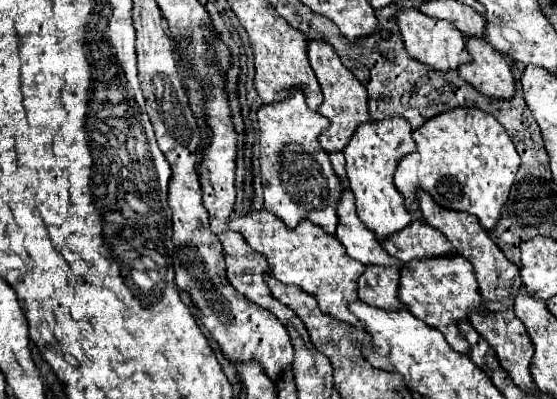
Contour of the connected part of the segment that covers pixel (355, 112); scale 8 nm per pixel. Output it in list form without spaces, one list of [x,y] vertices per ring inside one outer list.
[[[309,39],[307,41],[307,55],[309,55],[309,63],[311,63],[311,67],[313,67],[313,71],[315,71],[317,79],[319,79],[321,91],[323,91],[323,103],[319,105],[319,113],[329,119],[327,131],[323,131],[319,135],[319,145],[327,153],[343,151],[343,147],[349,143],[349,139],[351,139],[353,131],[357,129],[357,125],[361,121],[369,121],[367,91],[357,81],[357,77],[349,69],[345,69],[345,65],[337,57],[337,53],[329,47],[329,43]]]

